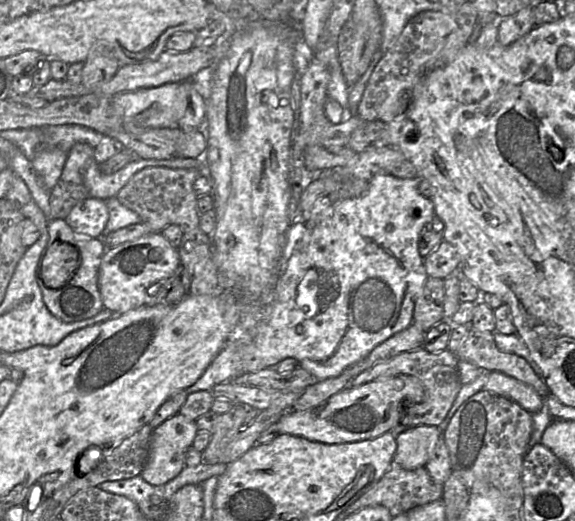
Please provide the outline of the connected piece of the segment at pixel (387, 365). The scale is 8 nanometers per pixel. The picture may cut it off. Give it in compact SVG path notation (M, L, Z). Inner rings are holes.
M421 347L417 350L400 353L387 361L374 364L352 379L348 387L357 387L396 375L417 377L424 386L424 400L412 407L404 408L404 416L390 431L394 436L398 436L404 431L419 425L439 426L442 423L462 387L457 370L458 362L459 357L449 349L439 353L430 353L424 347Z

